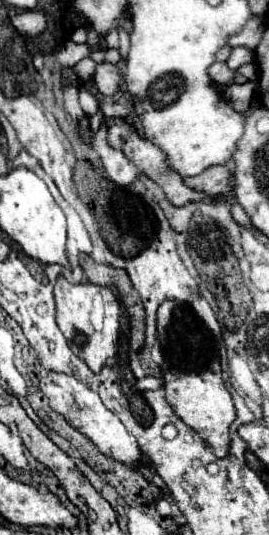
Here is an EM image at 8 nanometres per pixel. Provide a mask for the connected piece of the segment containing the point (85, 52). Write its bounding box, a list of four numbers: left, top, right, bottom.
[57,44,91,66]

